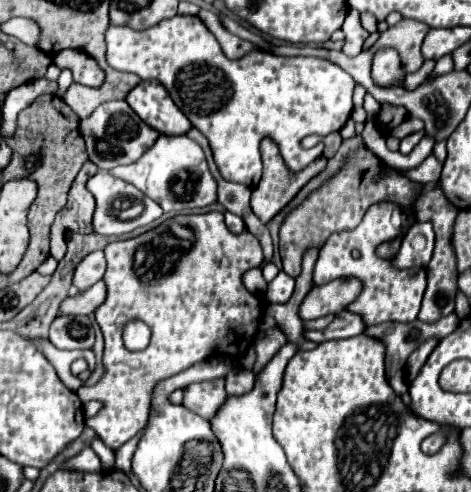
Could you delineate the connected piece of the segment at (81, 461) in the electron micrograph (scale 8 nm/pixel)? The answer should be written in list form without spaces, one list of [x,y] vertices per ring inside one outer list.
[[[82,450],[76,458],[74,458],[76,464],[62,464],[62,470],[74,470],[74,472],[90,472],[90,474],[96,474],[96,472],[104,472],[104,466],[102,466],[102,460],[92,452],[92,450]]]

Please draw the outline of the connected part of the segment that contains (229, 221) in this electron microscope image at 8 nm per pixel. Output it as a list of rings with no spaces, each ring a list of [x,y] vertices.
[[[226,212],[224,216],[226,216],[226,226],[228,226],[230,232],[240,234],[240,232],[244,230],[244,222],[242,222],[240,216],[236,216],[236,214],[232,214],[232,212]]]

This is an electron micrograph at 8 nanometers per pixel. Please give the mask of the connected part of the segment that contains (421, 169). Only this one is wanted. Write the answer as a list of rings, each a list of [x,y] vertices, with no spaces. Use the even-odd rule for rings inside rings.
[[[430,154],[418,168],[414,168],[414,170],[410,170],[410,172],[404,172],[404,176],[408,176],[408,178],[414,180],[414,182],[420,182],[420,184],[436,182],[436,180],[440,178],[438,160],[434,158],[434,154]]]

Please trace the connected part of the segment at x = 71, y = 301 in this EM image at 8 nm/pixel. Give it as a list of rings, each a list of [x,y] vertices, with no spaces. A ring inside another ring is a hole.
[[[100,280],[88,292],[78,292],[76,296],[62,300],[62,304],[58,308],[58,316],[62,316],[62,314],[90,314],[96,310],[98,304],[102,304],[104,296],[106,296],[106,286]]]

